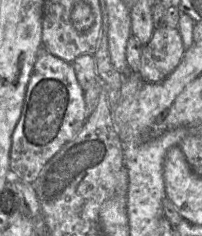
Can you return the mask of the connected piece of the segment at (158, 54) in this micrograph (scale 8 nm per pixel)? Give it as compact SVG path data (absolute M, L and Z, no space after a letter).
M178 28L155 29L151 40L142 47L139 75L145 82L160 82L177 68L184 53Z

